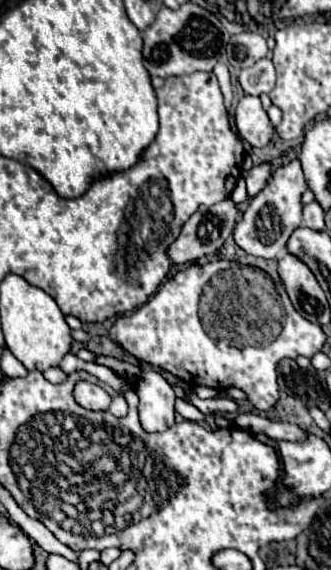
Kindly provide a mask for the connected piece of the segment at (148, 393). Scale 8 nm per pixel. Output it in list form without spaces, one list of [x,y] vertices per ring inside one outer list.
[[[145,368],[135,382],[139,396],[139,420],[147,432],[165,432],[175,422],[175,392],[153,368]]]

